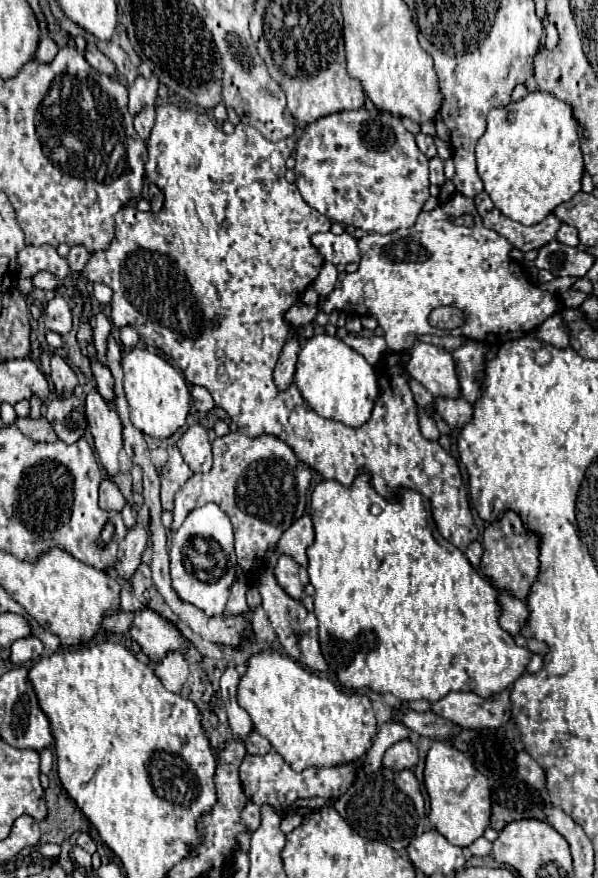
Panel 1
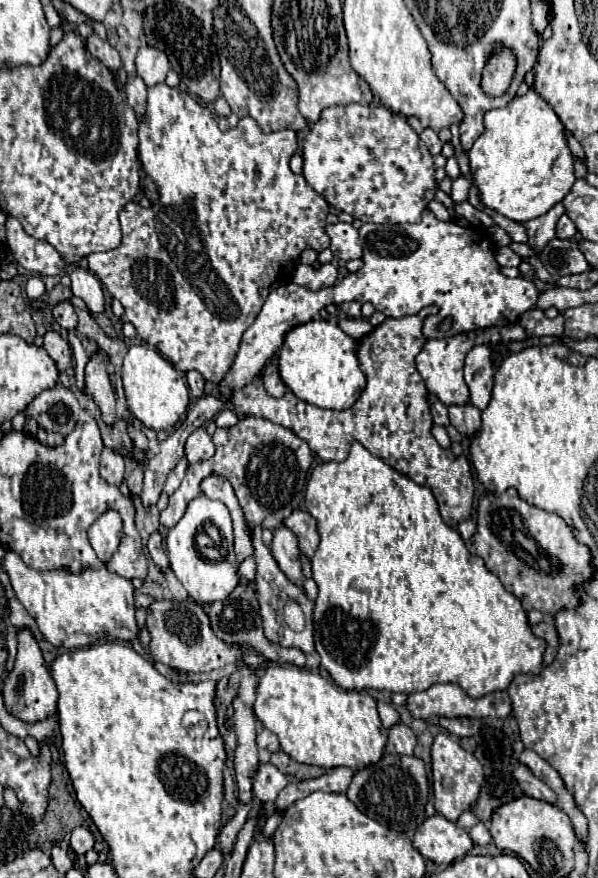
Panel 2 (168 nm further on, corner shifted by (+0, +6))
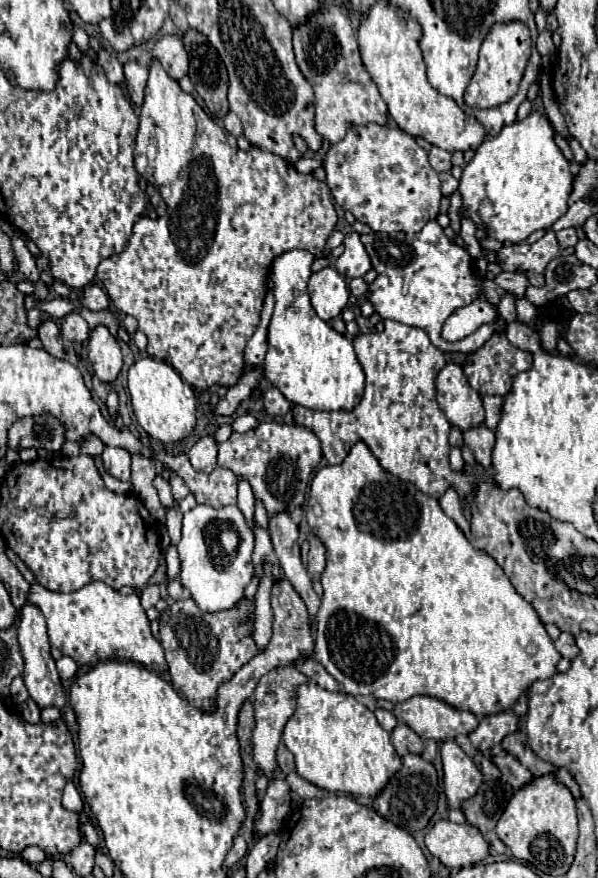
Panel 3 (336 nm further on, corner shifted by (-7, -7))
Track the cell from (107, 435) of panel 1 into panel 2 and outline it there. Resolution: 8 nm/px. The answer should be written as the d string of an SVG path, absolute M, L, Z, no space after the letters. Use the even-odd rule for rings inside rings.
M100 349L90 355L90 361L86 365L86 389L88 395L98 403L104 423L112 425L116 423L118 417L116 417L116 401L114 401L110 377L106 373L106 363L108 363L108 355Z

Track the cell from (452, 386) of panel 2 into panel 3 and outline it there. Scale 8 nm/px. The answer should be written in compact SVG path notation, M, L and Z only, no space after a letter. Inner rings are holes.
M447 362L435 378L435 390L437 404L453 426L467 430L469 426L483 424L485 410L481 406L481 394L471 390L461 364Z

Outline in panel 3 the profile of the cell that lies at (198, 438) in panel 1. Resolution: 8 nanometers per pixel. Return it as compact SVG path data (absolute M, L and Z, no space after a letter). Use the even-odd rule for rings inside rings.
M211 436L201 438L191 450L189 450L189 460L195 470L199 472L213 472L217 468L217 444Z

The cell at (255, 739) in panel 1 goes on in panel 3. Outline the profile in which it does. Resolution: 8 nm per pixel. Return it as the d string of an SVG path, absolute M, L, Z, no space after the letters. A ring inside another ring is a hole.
M281 742L279 748L277 748L277 764L283 772L283 776L287 776L289 772L295 770L295 762L293 762L293 754L287 750L287 746Z

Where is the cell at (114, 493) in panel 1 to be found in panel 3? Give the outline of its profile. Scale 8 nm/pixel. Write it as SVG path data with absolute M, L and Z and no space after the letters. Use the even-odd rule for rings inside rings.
M107 446L101 454L103 458L103 468L117 480L127 482L131 476L131 454L125 448L115 448Z

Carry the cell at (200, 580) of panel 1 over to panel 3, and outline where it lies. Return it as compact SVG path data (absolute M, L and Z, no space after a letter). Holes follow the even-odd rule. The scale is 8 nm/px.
M197 504L193 510L189 510L185 514L185 518L183 518L183 538L177 544L177 552L179 552L179 560L181 560L179 580L191 592L191 598L195 600L195 604L203 612L231 610L243 598L243 590L253 578L253 564L251 564L253 532L247 528L245 518L243 518L243 514L241 514L241 510L237 506L225 506L225 508L215 510L211 506ZM213 520L227 522L231 526L231 530L235 530L237 536L239 536L239 546L237 546L235 558L229 560L227 566L221 566L221 568L215 566L215 562L209 558L207 546L205 546L205 536L203 536L207 524L211 524Z

